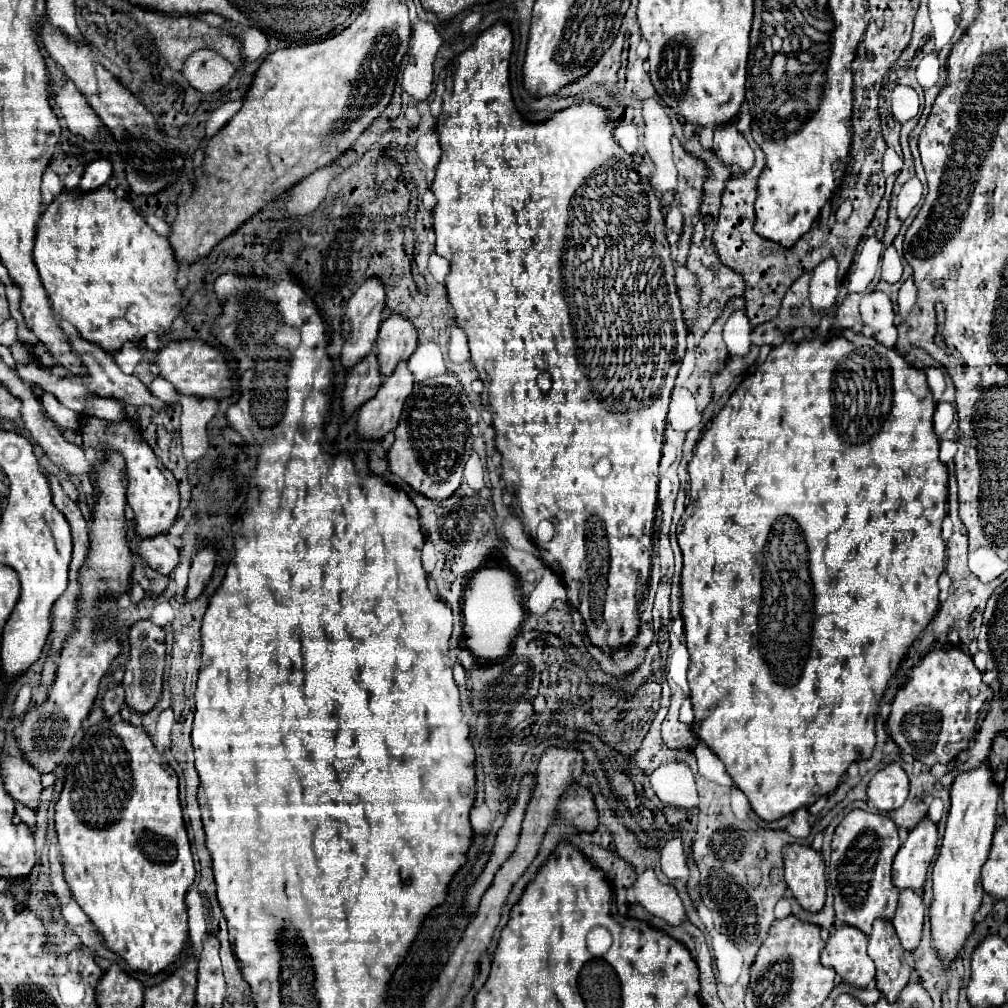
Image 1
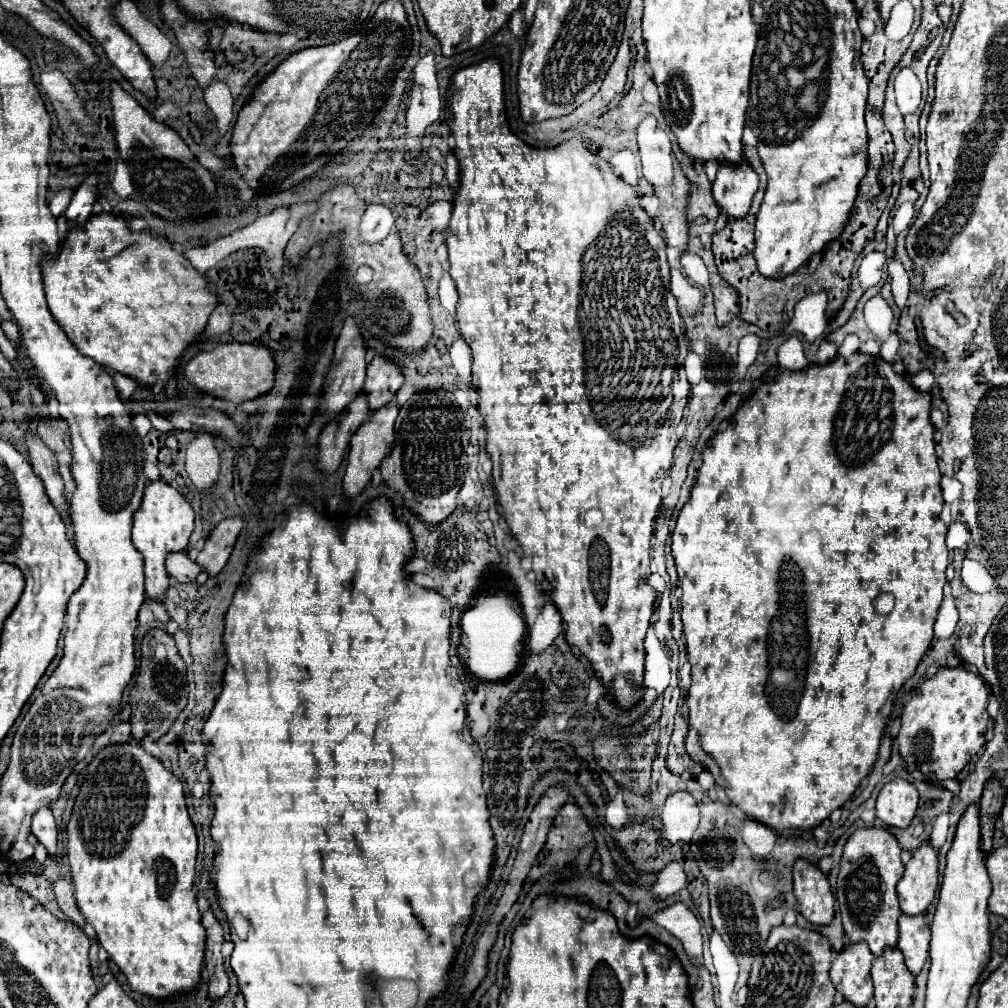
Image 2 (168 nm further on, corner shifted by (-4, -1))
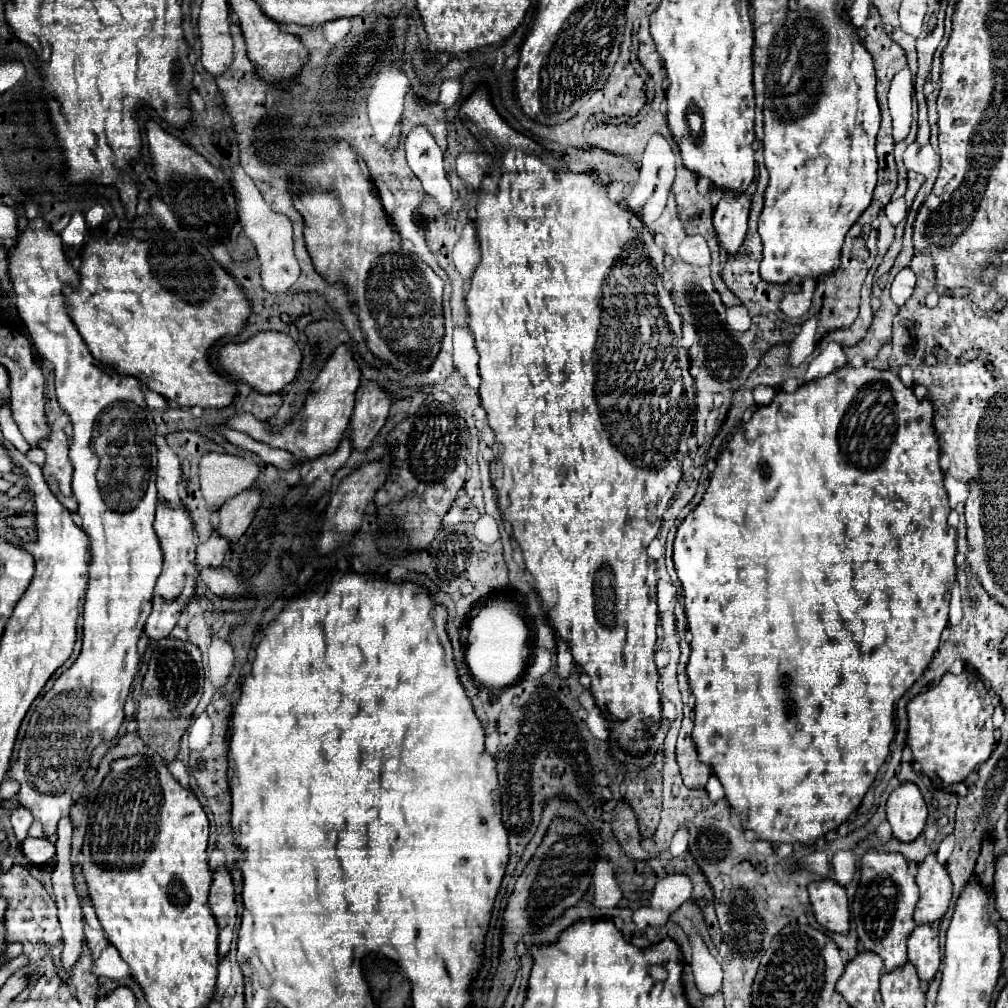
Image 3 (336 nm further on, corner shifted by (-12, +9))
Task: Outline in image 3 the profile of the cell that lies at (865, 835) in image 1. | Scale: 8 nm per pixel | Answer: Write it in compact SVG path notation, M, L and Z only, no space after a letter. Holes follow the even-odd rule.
M882 850L866 852L866 856L862 858L860 886L858 886L856 898L852 902L852 918L856 922L858 938L864 946L864 950L878 954L886 964L886 972L892 972L906 964L906 942L908 942L908 936L912 934L912 930L916 928L916 924L912 920L916 902L918 902L918 886L916 886L914 878L908 874L908 862L900 854L892 854L892 852L882 852Z

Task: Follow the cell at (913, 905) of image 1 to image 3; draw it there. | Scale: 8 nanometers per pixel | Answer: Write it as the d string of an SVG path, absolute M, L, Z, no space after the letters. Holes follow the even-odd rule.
M916 926L908 940L908 962L918 970L918 976L924 984L932 982L942 956L940 956L940 940L932 926Z

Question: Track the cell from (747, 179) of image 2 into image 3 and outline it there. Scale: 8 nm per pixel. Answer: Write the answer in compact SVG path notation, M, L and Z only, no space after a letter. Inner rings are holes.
M722 196L720 204L714 212L714 230L718 238L718 246L728 254L736 256L746 236L748 228L748 212L750 212L750 198L740 196Z

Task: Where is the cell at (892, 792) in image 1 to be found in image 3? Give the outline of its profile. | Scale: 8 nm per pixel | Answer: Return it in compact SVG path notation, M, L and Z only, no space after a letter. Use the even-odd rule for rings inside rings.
M900 784L886 802L888 822L900 842L914 842L926 826L928 810L916 784Z

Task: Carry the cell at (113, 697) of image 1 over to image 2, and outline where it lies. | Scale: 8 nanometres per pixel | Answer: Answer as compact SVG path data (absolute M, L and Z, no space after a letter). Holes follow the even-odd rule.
M116 722L112 726L112 740L110 742L126 742L130 740L130 722Z

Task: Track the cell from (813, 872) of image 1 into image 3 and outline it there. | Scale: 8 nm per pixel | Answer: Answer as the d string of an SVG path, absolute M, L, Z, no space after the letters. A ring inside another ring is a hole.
M826 878L820 882L812 882L808 886L808 892L818 924L822 924L828 932L848 934L850 906L848 906L846 890L834 880Z

